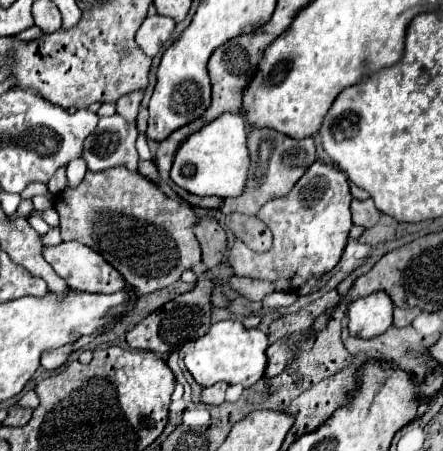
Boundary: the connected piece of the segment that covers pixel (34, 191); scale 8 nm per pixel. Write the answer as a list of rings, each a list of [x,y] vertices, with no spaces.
[[[31,183],[31,185],[25,187],[23,193],[20,193],[21,199],[33,199],[35,195],[47,195],[53,201],[53,195],[49,193],[49,189],[47,189],[45,183]]]

